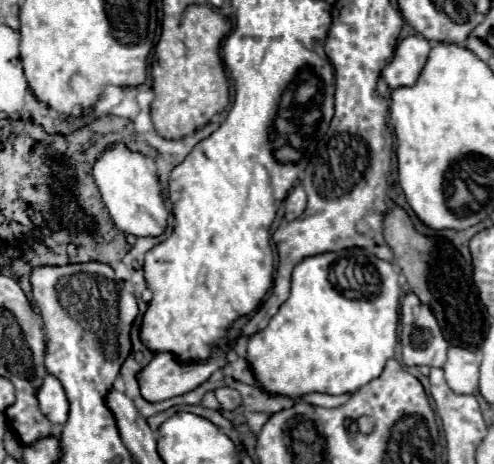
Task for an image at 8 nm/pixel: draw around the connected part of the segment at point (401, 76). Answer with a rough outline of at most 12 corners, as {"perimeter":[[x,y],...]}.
{"perimeter":[[406,36],[382,70],[390,88],[414,84],[432,44]]}

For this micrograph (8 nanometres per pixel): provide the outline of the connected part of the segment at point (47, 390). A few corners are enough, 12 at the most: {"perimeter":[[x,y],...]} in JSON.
{"perimeter":[[48,374],[38,390],[42,414],[64,424],[68,400],[60,380]]}

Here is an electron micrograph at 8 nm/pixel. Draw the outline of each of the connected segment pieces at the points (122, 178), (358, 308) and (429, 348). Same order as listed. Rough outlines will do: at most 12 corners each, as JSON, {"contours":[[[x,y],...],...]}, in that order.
{"contours":[[[114,142],[92,176],[114,224],[160,236],[168,210],[150,158]],[[360,248],[364,294],[304,258],[250,336],[268,392],[356,392],[398,342],[398,272]],[[414,292],[402,300],[406,366],[446,364],[448,342]]]}

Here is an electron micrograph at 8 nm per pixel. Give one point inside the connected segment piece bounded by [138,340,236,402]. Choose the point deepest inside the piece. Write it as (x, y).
(166, 376)

